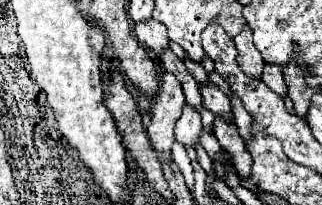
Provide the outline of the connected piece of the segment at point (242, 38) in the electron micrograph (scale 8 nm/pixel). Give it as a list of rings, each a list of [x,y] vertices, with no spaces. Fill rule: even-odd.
[[[244,27],[244,31],[234,37],[234,43],[236,43],[236,49],[238,49],[238,61],[240,61],[242,71],[250,77],[260,77],[260,71],[264,69],[264,59],[252,43],[250,27]]]

